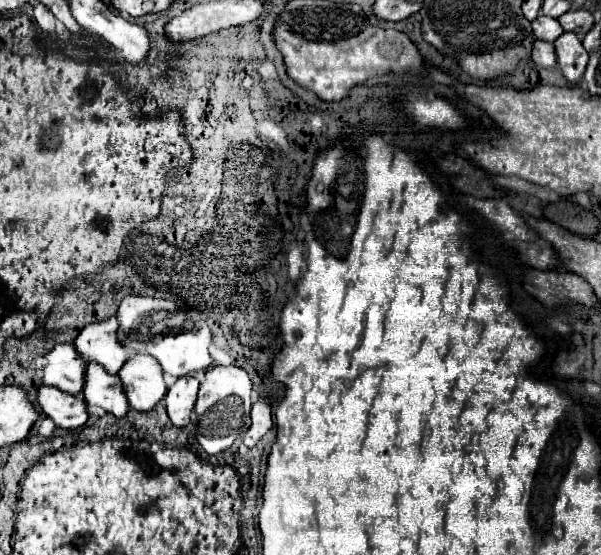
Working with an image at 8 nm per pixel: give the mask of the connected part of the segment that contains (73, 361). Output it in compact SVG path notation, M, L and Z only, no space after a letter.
M56 344L50 352L46 352L44 358L46 358L46 366L44 366L42 382L46 386L54 386L68 394L78 394L82 390L82 372L86 372L86 364L82 364L82 360L78 360L78 354L74 352L72 344Z

